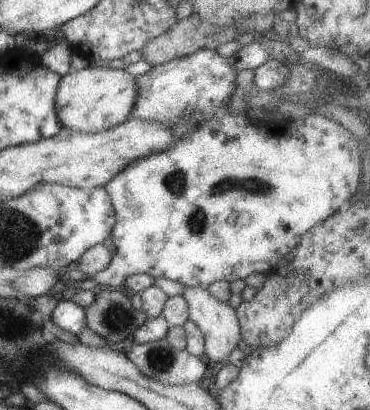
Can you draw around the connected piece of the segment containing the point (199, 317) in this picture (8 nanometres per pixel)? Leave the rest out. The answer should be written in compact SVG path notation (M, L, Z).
M184 285L180 295L186 301L187 320L198 327L198 331L202 333L204 339L203 353L208 356L213 367L220 366L222 362L227 361L232 349L242 345L241 319L236 315L236 310L232 309L228 303L222 303L212 297L206 287L202 287L202 285Z

